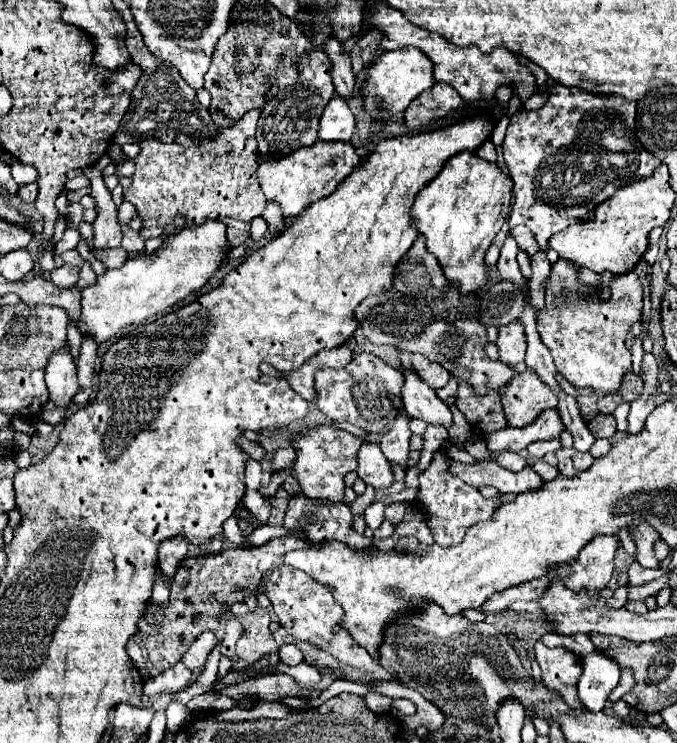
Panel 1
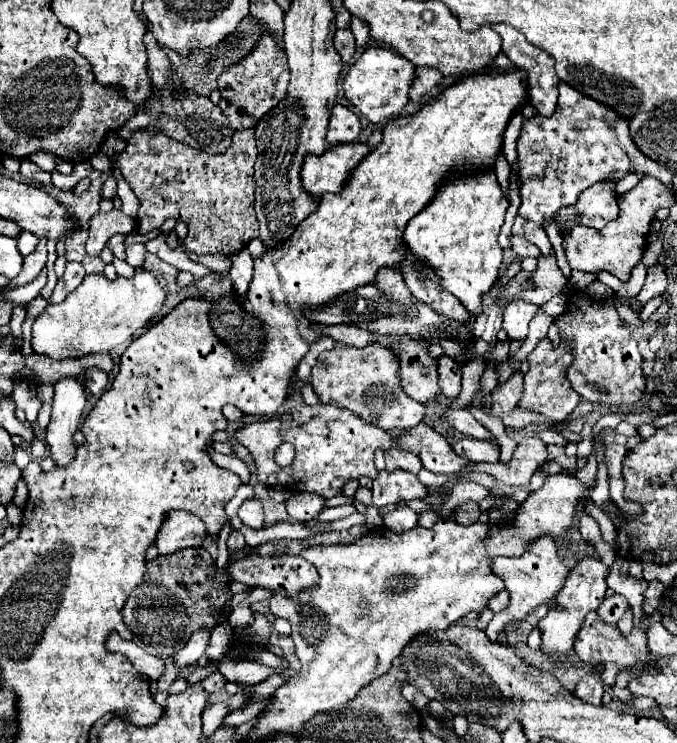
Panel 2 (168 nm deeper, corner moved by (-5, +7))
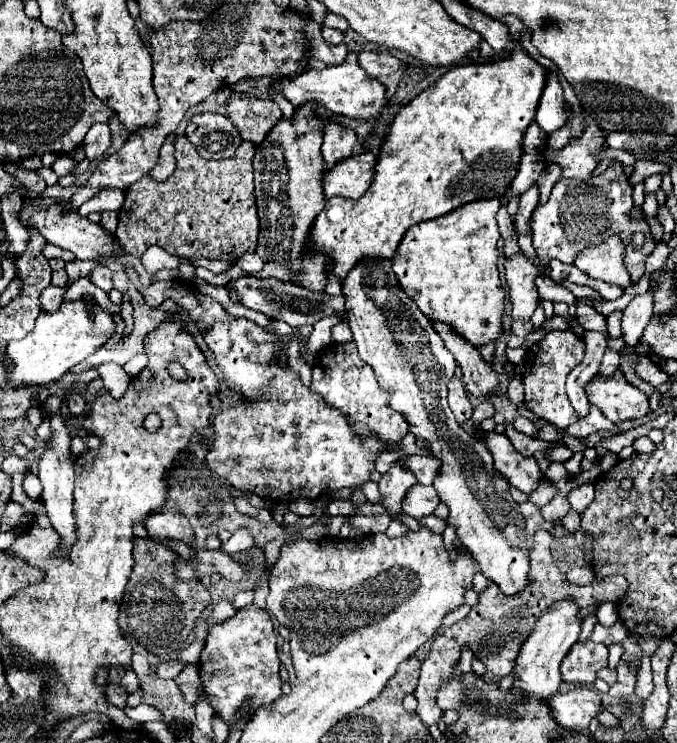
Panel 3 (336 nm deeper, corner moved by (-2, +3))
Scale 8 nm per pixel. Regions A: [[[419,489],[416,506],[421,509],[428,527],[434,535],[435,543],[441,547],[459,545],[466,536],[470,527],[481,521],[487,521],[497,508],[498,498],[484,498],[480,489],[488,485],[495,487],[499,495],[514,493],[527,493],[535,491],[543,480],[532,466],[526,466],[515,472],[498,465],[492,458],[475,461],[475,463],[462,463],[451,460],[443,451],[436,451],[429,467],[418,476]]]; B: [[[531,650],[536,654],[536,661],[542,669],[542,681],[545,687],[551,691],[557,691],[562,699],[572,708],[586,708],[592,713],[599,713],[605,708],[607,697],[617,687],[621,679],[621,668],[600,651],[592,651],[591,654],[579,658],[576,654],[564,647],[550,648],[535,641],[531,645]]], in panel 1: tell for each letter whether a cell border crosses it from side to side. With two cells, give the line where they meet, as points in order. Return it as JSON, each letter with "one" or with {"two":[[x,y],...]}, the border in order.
{"A":{"two":[[449,459],[447,461],[448,470],[479,490]]},"B":{"two":[[581,658],[581,673],[577,678],[576,692],[578,701],[583,707]]}}

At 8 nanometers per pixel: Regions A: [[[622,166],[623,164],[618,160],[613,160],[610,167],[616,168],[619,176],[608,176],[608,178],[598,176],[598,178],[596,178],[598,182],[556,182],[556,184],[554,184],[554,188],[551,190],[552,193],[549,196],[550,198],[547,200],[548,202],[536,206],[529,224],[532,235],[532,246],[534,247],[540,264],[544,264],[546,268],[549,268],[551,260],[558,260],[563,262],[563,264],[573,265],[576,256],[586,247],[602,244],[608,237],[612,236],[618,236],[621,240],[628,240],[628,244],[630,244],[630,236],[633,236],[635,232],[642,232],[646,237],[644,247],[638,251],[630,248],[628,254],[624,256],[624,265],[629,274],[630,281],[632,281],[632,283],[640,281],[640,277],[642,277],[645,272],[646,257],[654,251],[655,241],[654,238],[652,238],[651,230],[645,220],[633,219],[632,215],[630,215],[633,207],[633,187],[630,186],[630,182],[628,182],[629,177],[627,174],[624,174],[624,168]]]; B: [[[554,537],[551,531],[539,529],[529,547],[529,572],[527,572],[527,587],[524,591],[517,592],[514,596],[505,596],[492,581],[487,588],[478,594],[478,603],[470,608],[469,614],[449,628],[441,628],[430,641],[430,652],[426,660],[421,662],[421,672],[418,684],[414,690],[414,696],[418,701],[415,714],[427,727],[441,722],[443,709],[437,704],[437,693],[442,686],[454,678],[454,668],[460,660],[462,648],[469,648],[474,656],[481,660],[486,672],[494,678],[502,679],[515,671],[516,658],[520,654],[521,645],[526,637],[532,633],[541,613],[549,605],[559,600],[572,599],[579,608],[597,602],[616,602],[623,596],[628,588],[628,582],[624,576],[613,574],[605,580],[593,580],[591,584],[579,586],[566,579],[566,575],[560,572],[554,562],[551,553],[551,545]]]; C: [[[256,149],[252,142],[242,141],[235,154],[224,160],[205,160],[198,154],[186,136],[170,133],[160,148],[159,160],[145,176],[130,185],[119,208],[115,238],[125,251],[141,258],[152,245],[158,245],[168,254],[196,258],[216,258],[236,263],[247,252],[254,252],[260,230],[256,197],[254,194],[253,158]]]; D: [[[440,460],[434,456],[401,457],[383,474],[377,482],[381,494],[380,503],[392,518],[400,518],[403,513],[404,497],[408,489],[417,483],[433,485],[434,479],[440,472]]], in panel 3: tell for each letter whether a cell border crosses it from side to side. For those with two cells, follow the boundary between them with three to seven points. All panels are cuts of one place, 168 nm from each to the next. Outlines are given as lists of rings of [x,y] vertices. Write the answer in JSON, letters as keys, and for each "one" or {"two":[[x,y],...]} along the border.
{"A":"one","B":"one","C":{"two":[[176,137],[173,143],[176,163],[172,173],[164,180],[156,180],[147,175]]},"D":{"two":[[398,462],[410,470],[417,482]]}}

